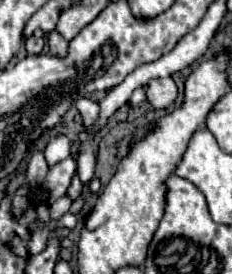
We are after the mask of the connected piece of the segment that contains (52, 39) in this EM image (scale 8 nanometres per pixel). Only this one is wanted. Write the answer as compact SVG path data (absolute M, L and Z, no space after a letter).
M51 31L51 33L47 35L47 43L49 43L49 49L51 49L51 55L53 55L53 57L67 57L69 41L61 39L61 35L57 35L55 31Z

